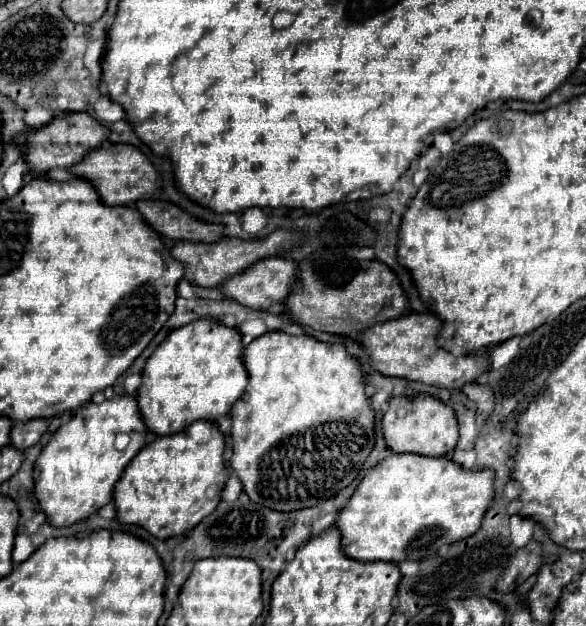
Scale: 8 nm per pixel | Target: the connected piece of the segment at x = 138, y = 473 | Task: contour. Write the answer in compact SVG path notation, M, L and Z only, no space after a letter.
M212 420L194 422L182 432L158 436L156 440L146 444L140 450L140 454L136 454L136 458L126 466L120 482L114 488L114 504L118 520L126 524L138 524L156 538L170 538L192 530L196 524L202 522L202 518L212 514L212 510L216 510L216 506L222 500L220 494L228 480L224 448L226 448L224 434Z

